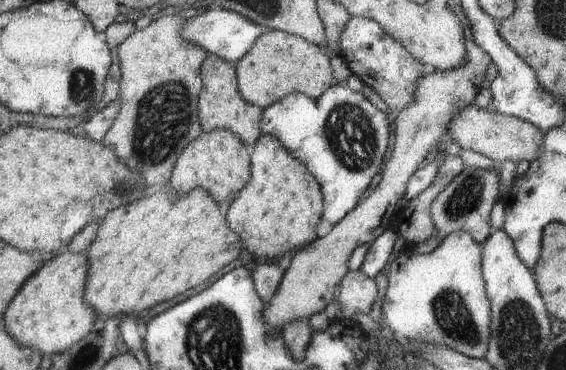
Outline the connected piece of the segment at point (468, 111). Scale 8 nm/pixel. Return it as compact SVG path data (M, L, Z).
M474 104L464 108L464 111L461 111L449 123L448 133L455 149L459 149L461 152L471 149L497 165L505 161L515 163L536 161L544 136L544 133L536 126L520 118L497 114L491 108L479 109Z

